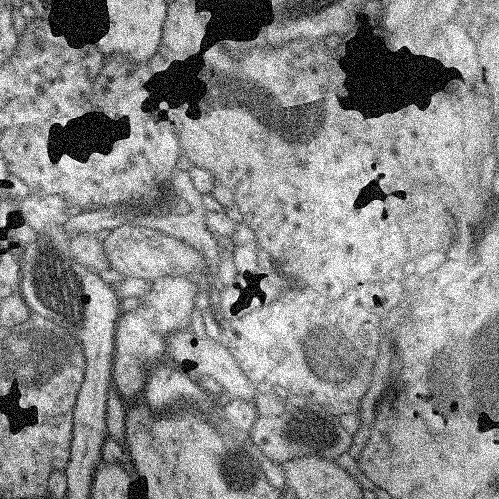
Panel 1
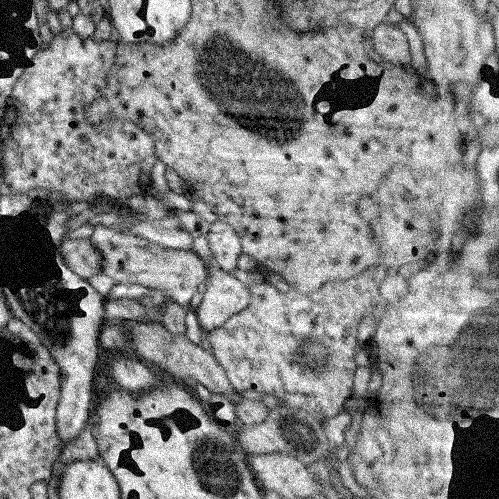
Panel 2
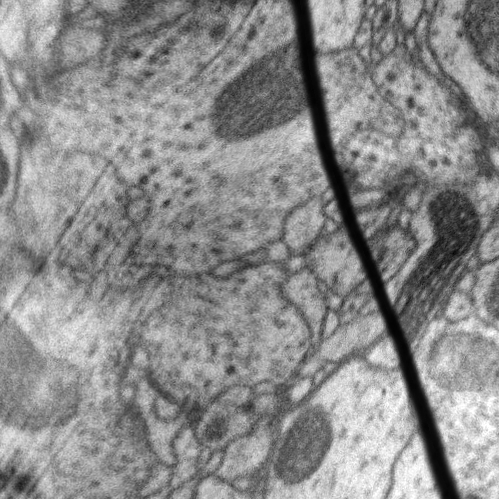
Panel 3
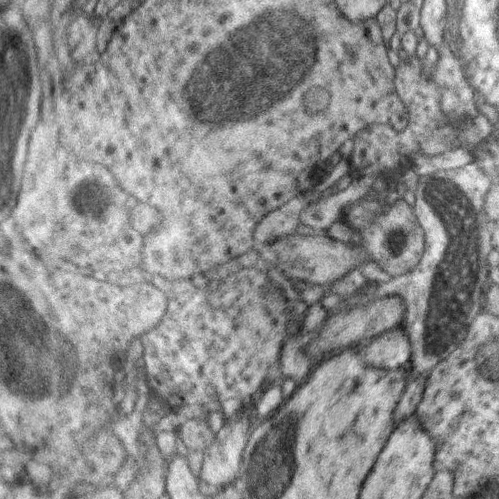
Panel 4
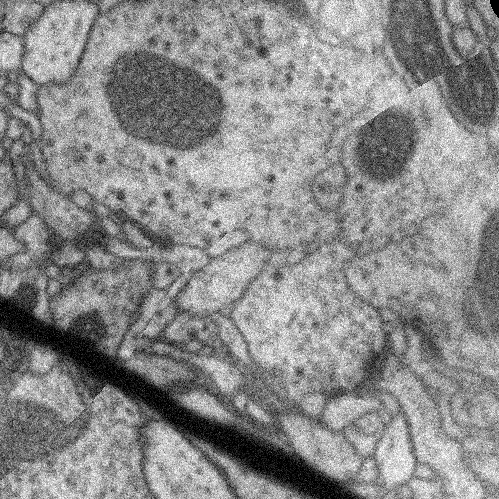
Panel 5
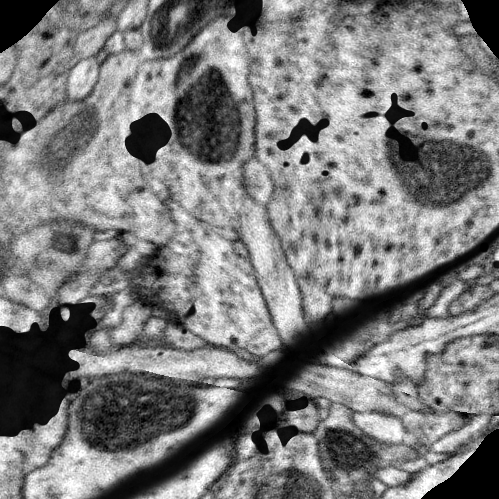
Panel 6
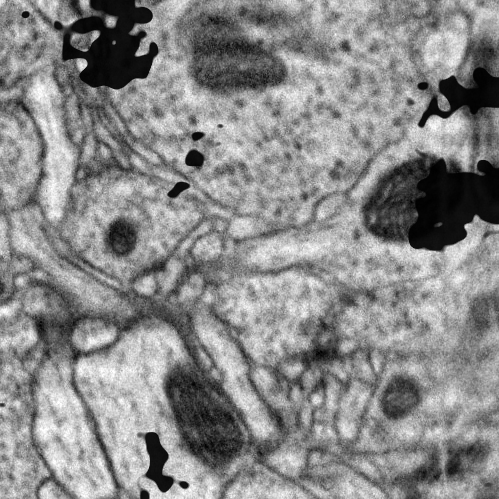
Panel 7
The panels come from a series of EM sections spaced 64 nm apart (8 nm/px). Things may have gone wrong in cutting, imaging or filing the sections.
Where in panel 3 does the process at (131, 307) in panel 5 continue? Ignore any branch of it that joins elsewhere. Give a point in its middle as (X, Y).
(388, 255)

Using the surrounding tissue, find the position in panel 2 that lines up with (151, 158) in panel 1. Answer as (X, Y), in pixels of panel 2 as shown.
(130, 162)

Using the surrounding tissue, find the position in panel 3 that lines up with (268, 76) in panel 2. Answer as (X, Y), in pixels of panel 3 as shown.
(256, 85)

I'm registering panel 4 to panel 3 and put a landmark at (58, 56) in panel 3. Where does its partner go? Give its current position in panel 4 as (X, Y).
(75, 53)

